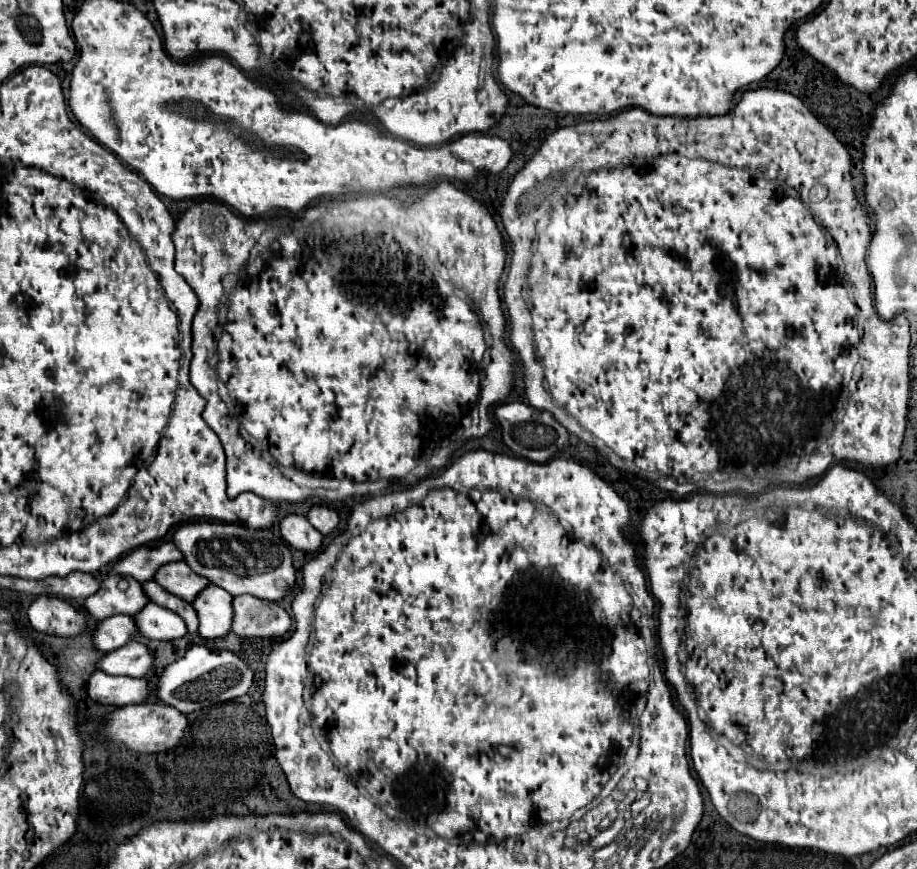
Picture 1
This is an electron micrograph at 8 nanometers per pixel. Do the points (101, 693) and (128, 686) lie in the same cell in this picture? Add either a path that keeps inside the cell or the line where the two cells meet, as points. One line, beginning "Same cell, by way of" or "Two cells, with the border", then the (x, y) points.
Same cell, by way of (109, 693)

